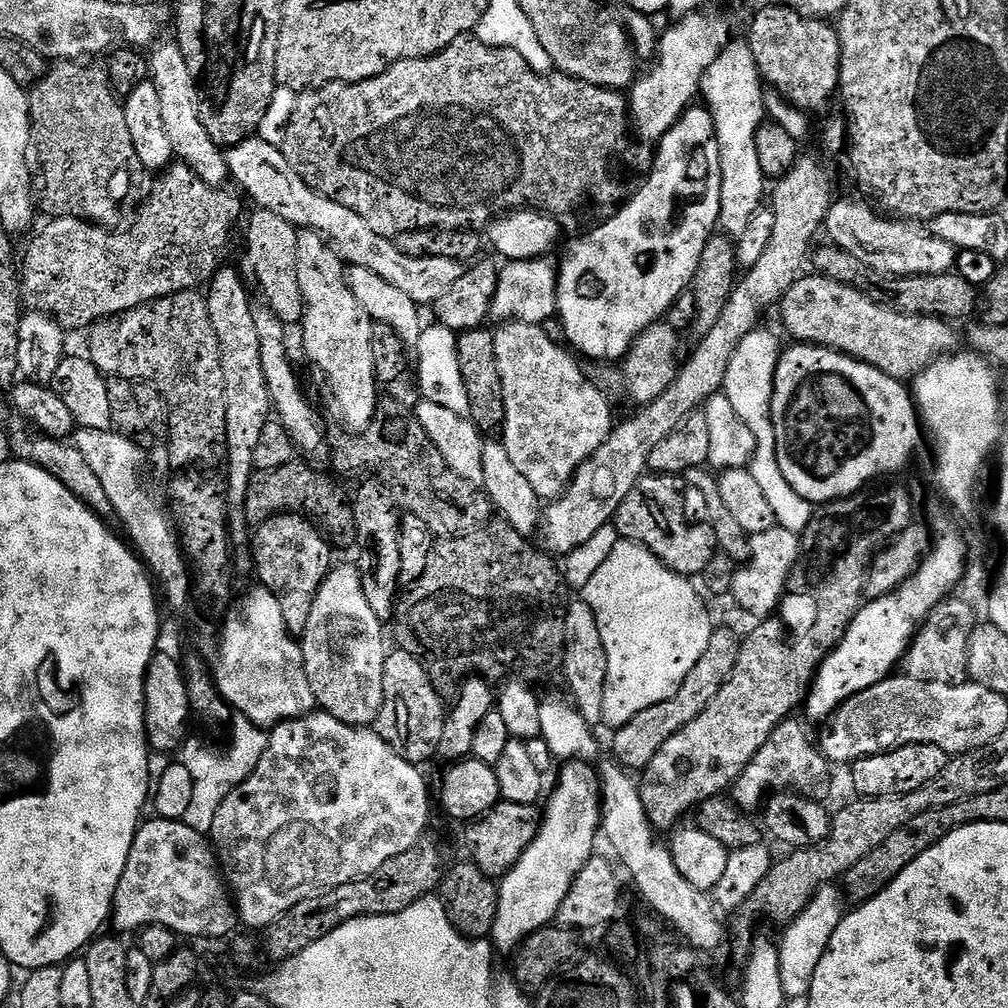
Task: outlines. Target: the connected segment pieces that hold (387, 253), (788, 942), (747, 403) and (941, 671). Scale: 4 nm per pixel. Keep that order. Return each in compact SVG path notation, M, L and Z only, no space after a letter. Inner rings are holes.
M249 138L243 140L241 144L231 145L227 149L226 155L229 177L233 181L236 179L244 187L245 193L243 192L243 195L245 197L248 195L256 203L255 207L257 209L273 212L278 214L280 218L286 218L298 230L311 230L320 233L321 236L330 241L332 247L340 253L349 265L374 270L374 274L378 274L378 278L386 278L386 282L390 282L390 286L398 286L398 290L402 290L402 294L407 294L417 306L435 305L436 300L442 298L442 294L446 294L446 290L450 290L450 286L454 286L454 282L458 282L458 278L462 278L465 265L459 260L449 256L402 254L402 250L398 250L398 246L389 237L370 230L370 222L366 222L366 218L362 218L354 210L342 206L342 202L332 200L328 196L314 191L294 170L294 166L290 166L290 162L284 157L284 153L279 147L259 138Z
M825 886L818 889L812 895L810 903L802 910L802 914L798 914L798 918L783 929L784 937L778 940L778 947L780 949L780 977L782 978L782 990L788 1000L808 995L810 986L814 982L814 972L818 970L818 962L822 962L822 954L826 954L826 950L830 946L830 938L840 924L840 917L842 915L840 896L842 900L841 889L836 886Z
M757 330L746 334L736 351L736 357L730 358L726 370L726 394L736 405L738 416L742 418L756 439L756 455L754 471L758 482L764 485L764 493L773 510L779 527L788 531L803 533L812 523L813 505L802 497L782 478L782 470L776 461L776 429L772 414L772 391L774 390L774 374L778 370L782 343L772 332Z
M949 598L928 615L921 629L908 649L903 661L903 671L910 678L925 680L935 684L966 684L968 675L968 647L972 632L977 626L974 610L957 598Z

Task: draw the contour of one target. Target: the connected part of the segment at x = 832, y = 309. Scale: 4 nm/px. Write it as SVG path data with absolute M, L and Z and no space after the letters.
M810 272L791 284L778 305L782 322L792 340L797 343L816 344L821 348L834 349L847 356L864 361L896 380L913 379L936 359L949 355L957 349L953 328L946 320L935 316L918 316L900 312L888 304L877 302L855 285L840 283L817 272Z

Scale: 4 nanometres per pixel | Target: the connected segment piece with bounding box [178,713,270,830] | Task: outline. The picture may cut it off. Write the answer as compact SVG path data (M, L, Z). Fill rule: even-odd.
M235 713L231 724L230 744L226 750L214 748L204 739L193 738L193 736L187 737L181 745L178 760L190 771L194 784L192 803L190 803L182 822L198 830L204 827L211 829L214 826L218 810L221 809L226 798L233 793L238 785L250 778L250 774L257 769L261 762L266 747L269 746L270 734L257 724L250 722L244 715Z

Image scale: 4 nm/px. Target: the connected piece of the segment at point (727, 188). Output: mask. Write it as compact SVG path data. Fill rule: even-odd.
M735 42L729 43L727 46L720 49L720 53L714 62L704 74L704 79L700 82L700 92L702 93L702 100L704 96L703 103L706 105L708 112L714 118L714 126L716 127L716 137L718 138L718 146L720 147L720 165L722 166L722 202L720 203L720 222L719 227L723 229L729 237L738 238L746 230L746 226L750 222L750 218L754 213L756 213L762 207L763 198L766 196L766 188L764 192L764 180L766 181L766 173L764 168L758 162L758 146L756 145L756 136L760 133L760 129L766 120L766 113L764 111L764 93L766 91L766 84L760 75L758 66L754 62L754 54L750 50L750 46L746 42L740 42L740 44L735 44Z

